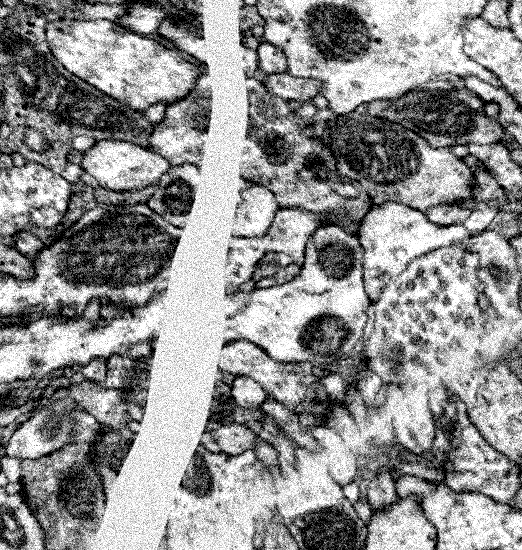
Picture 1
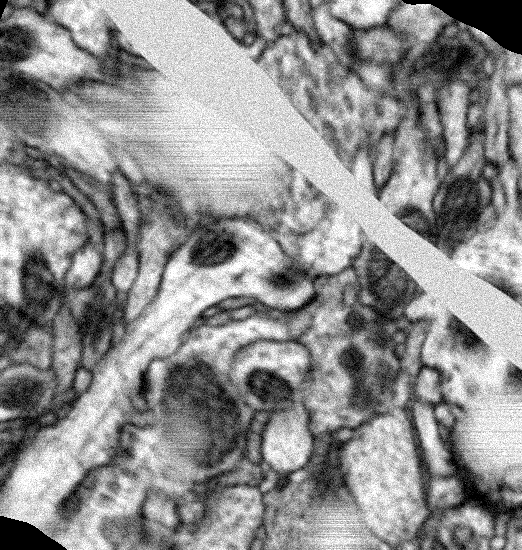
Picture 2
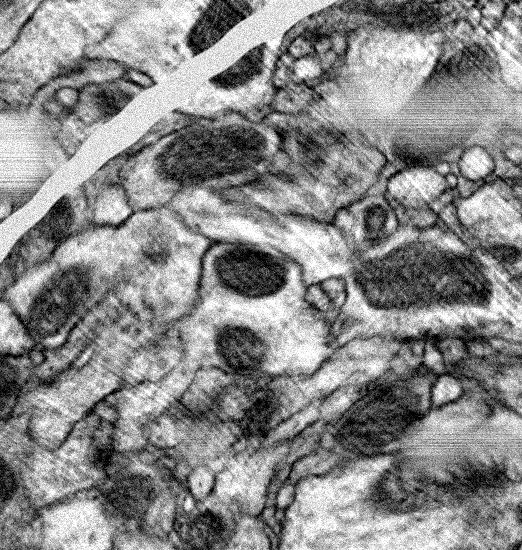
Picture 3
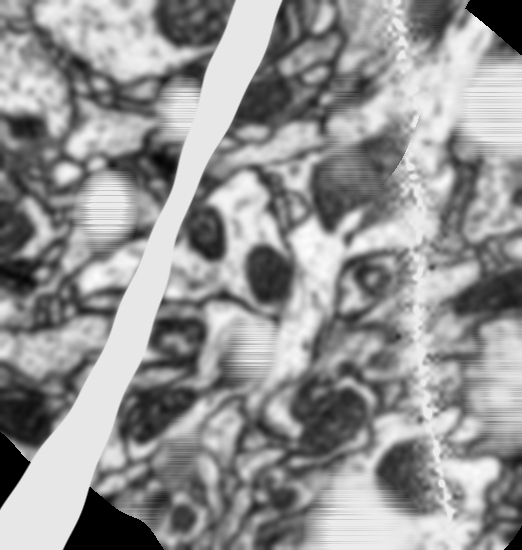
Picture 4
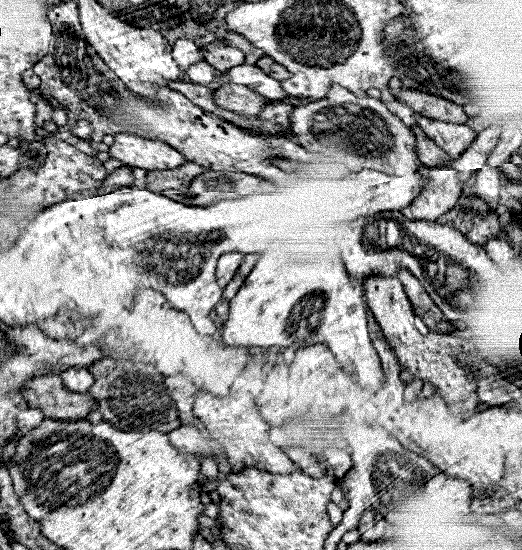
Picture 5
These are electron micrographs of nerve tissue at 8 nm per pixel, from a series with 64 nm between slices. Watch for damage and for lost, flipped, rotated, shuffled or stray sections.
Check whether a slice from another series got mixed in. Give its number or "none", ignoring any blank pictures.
none

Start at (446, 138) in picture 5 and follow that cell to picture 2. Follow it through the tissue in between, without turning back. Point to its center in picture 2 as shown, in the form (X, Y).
(453, 106)

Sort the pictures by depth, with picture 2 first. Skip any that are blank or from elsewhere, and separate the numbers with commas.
2, 1, 3, 4, 5

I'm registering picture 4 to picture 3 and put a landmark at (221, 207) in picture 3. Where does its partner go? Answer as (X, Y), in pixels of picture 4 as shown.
(302, 345)

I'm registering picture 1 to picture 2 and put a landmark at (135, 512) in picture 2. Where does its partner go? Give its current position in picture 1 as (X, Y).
(11, 281)

